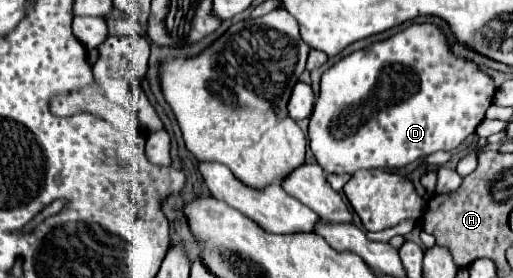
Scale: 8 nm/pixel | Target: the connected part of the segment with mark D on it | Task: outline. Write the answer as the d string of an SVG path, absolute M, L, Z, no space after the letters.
M413 24L409 26L407 30L391 36L389 40L383 40L383 42L377 42L365 50L359 50L359 52L353 52L345 58L341 58L335 66L331 66L323 78L321 78L321 94L315 102L315 110L311 114L311 122L309 122L309 146L315 154L315 160L317 164L323 166L325 172L329 174L353 174L357 170L369 170L369 168L385 168L385 170L393 170L393 168L403 168L419 158L425 158L437 150L455 150L469 134L475 132L475 128L479 126L479 122L485 118L485 110L491 106L491 100L495 96L495 86L493 86L493 80L483 74L477 64L469 62L469 60L463 60L463 58L457 58L449 46L447 46L447 40L445 40L445 34L441 32L439 26L435 24Z

